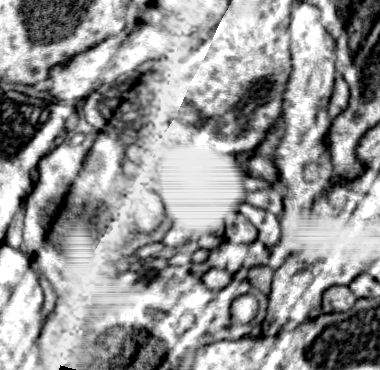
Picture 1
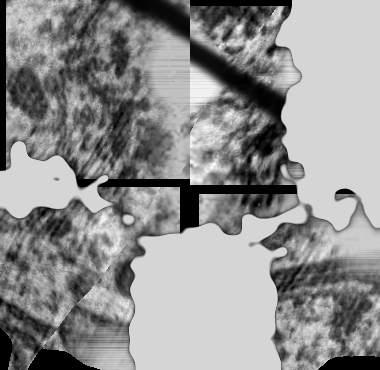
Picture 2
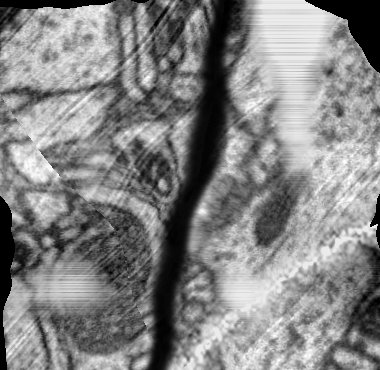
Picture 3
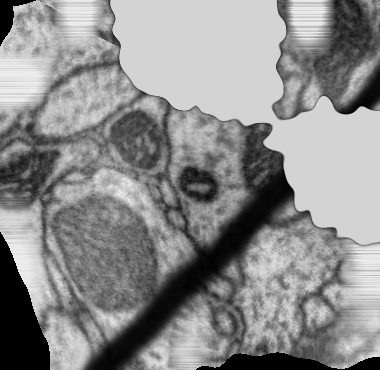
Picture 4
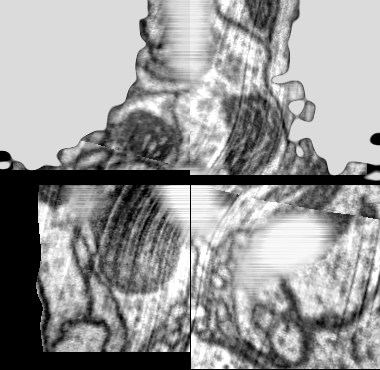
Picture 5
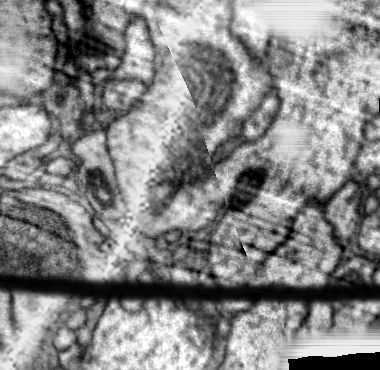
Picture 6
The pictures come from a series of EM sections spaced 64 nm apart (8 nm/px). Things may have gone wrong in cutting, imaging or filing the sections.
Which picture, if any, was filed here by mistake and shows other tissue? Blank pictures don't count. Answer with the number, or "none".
2

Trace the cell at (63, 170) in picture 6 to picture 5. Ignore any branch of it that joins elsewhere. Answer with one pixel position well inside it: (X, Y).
(51, 197)

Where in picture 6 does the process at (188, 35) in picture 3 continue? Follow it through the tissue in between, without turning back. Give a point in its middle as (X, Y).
(138, 64)

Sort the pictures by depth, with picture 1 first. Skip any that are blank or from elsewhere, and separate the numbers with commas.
1, 4, 5, 3, 6

